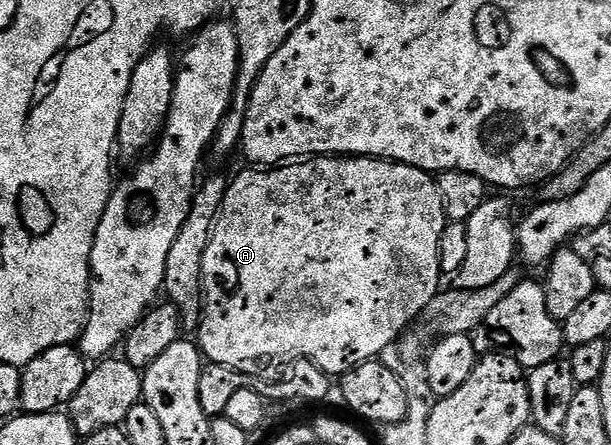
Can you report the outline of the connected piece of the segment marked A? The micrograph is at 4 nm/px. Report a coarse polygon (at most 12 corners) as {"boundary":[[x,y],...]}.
{"boundary":[[317,155],[230,180],[206,362],[380,358],[442,288],[436,180]]}

